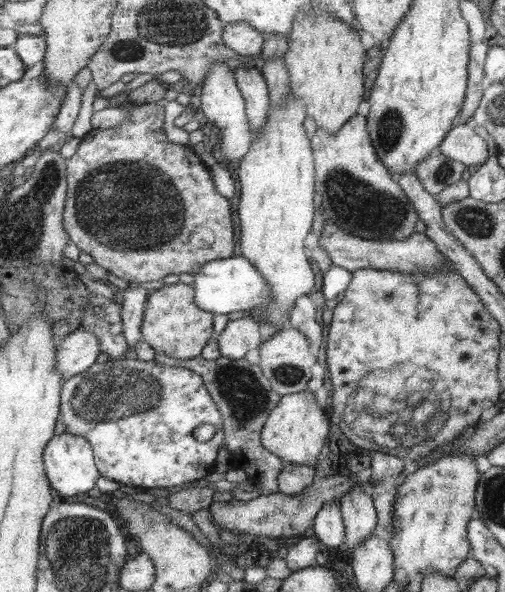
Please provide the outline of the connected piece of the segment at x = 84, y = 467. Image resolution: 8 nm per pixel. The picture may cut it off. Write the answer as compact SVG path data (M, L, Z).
M63 432L56 435L48 443L44 452L44 464L54 492L58 490L62 496L76 496L96 488L96 482L102 475L96 462L95 450L87 438Z

